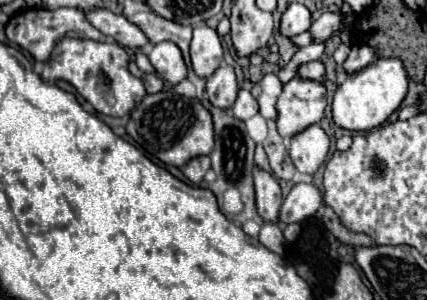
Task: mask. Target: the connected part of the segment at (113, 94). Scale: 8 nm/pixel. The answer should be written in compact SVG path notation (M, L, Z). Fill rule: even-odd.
M65 38L61 40L51 58L45 62L41 78L45 82L67 80L99 114L125 116L129 114L145 96L143 82L129 72L129 54L119 44Z

